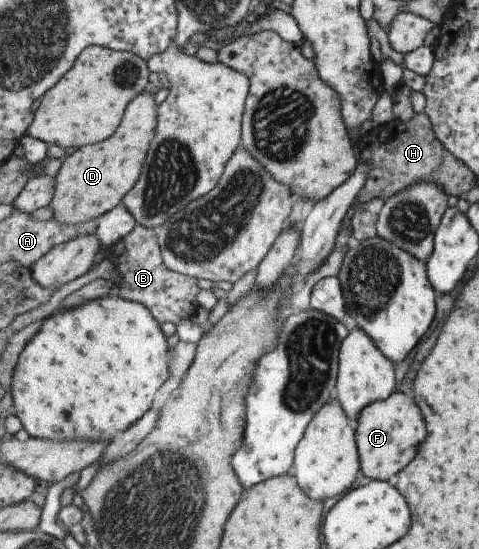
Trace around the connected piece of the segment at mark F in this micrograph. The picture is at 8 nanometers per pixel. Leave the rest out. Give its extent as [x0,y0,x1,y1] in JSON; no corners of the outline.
[354,392,425,481]

